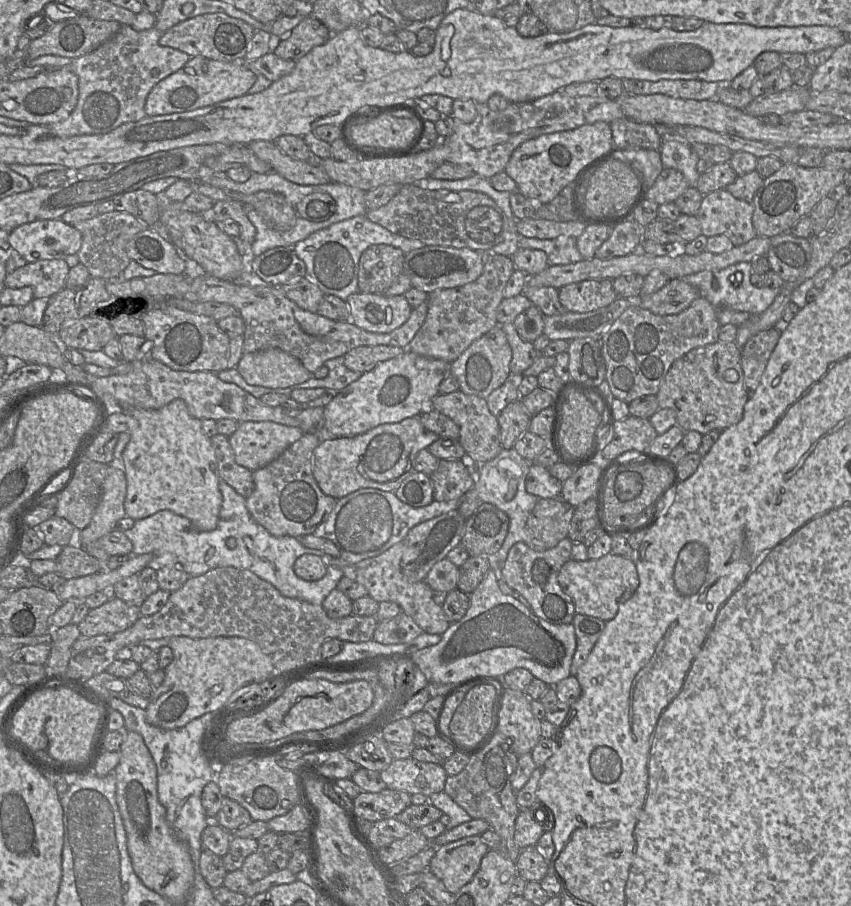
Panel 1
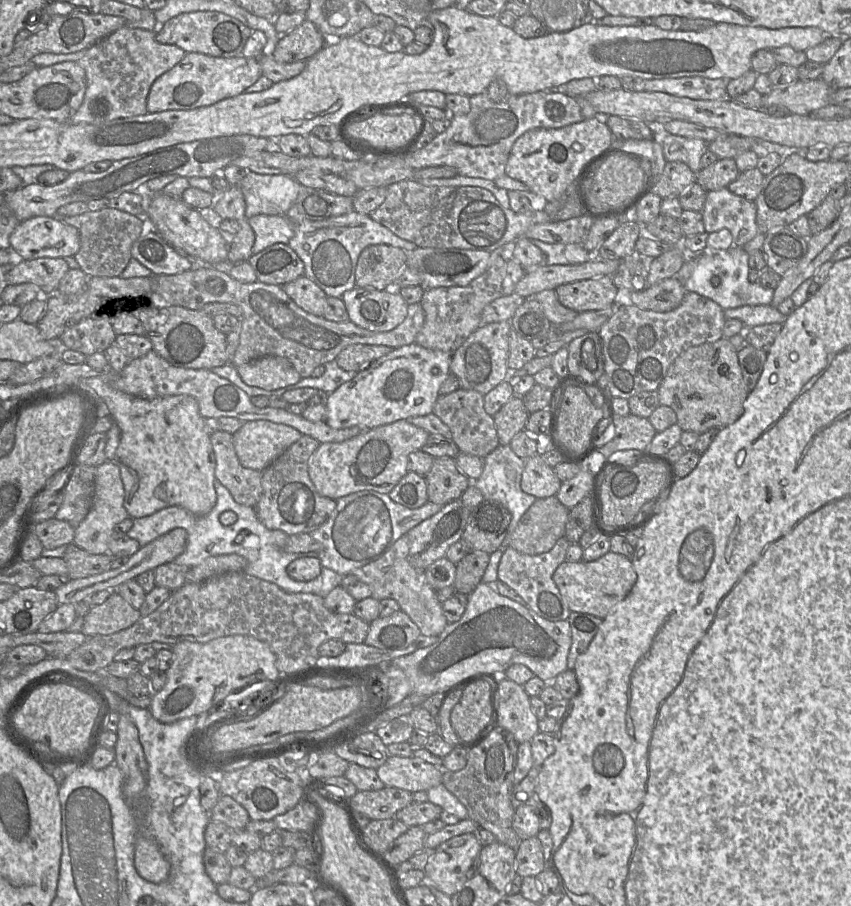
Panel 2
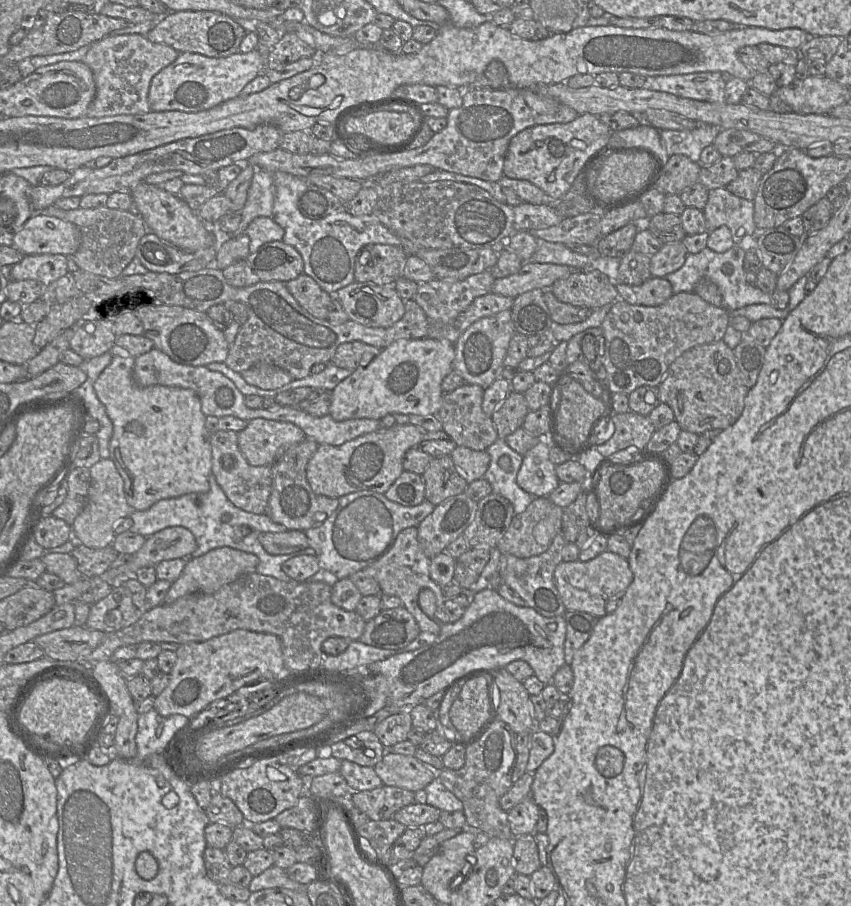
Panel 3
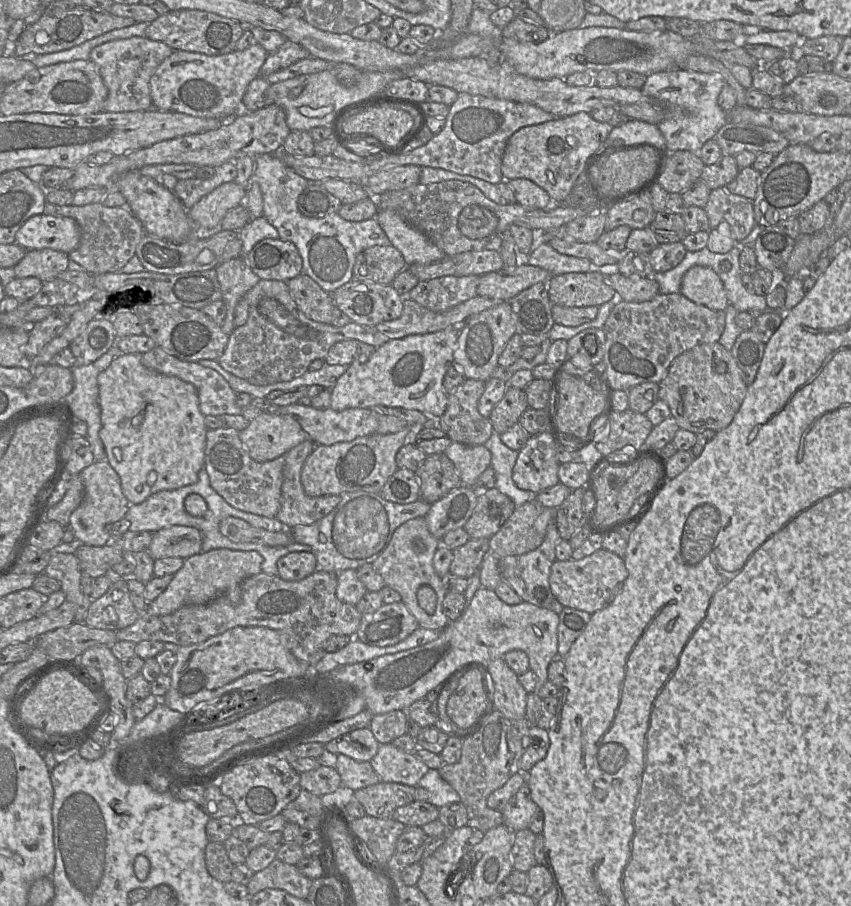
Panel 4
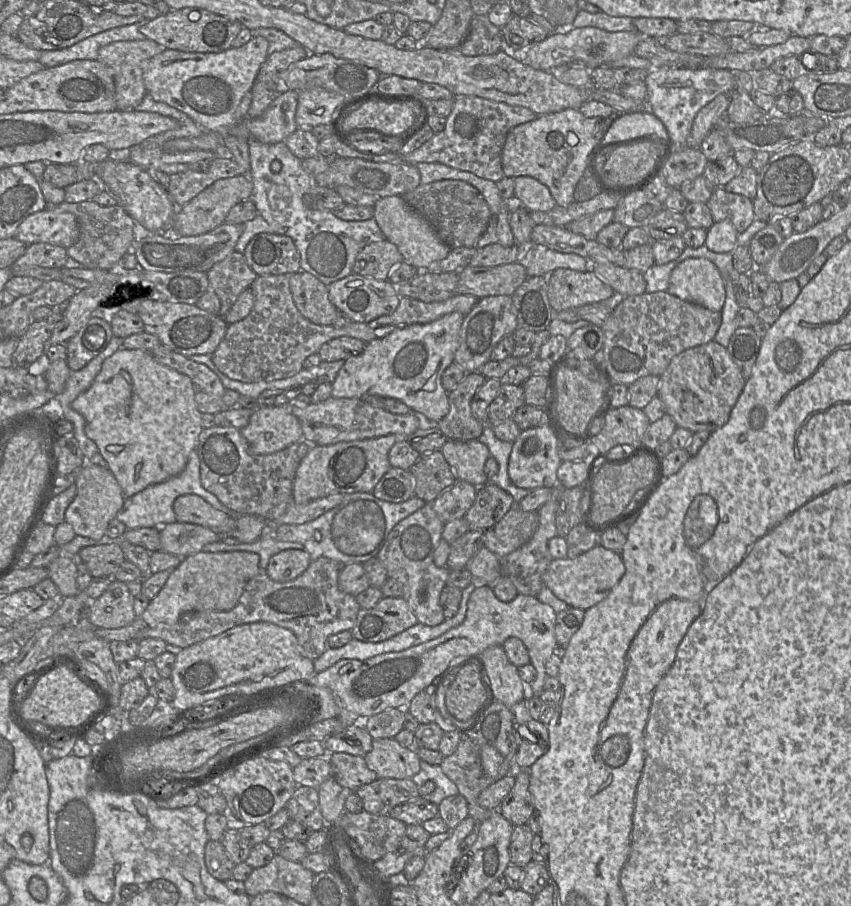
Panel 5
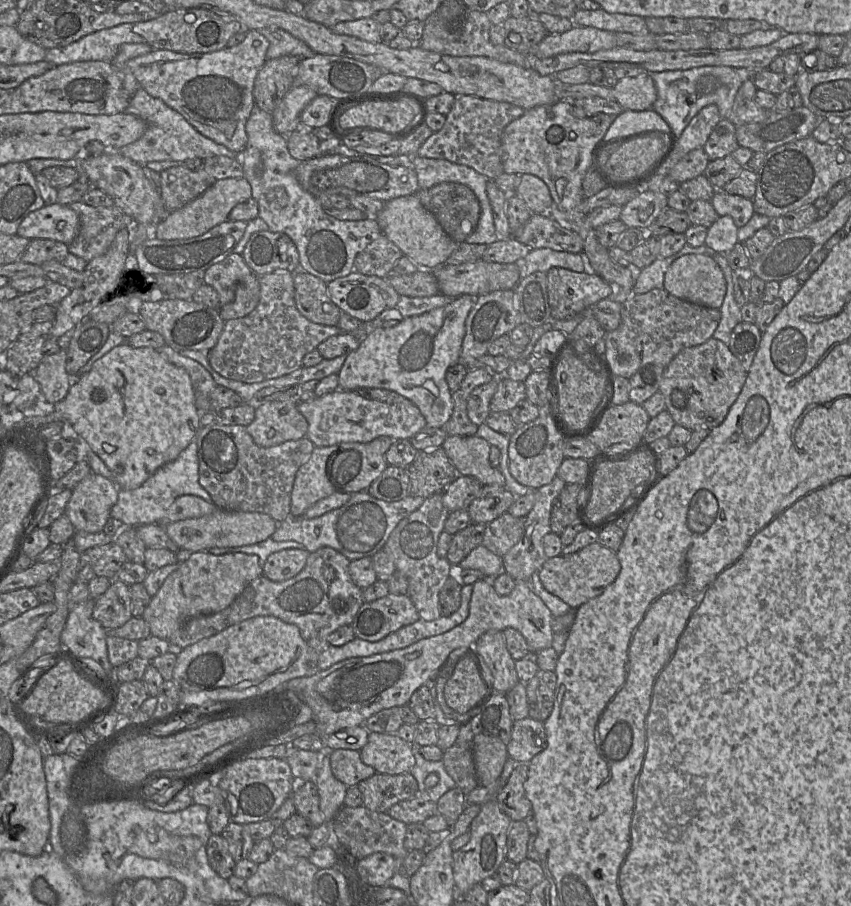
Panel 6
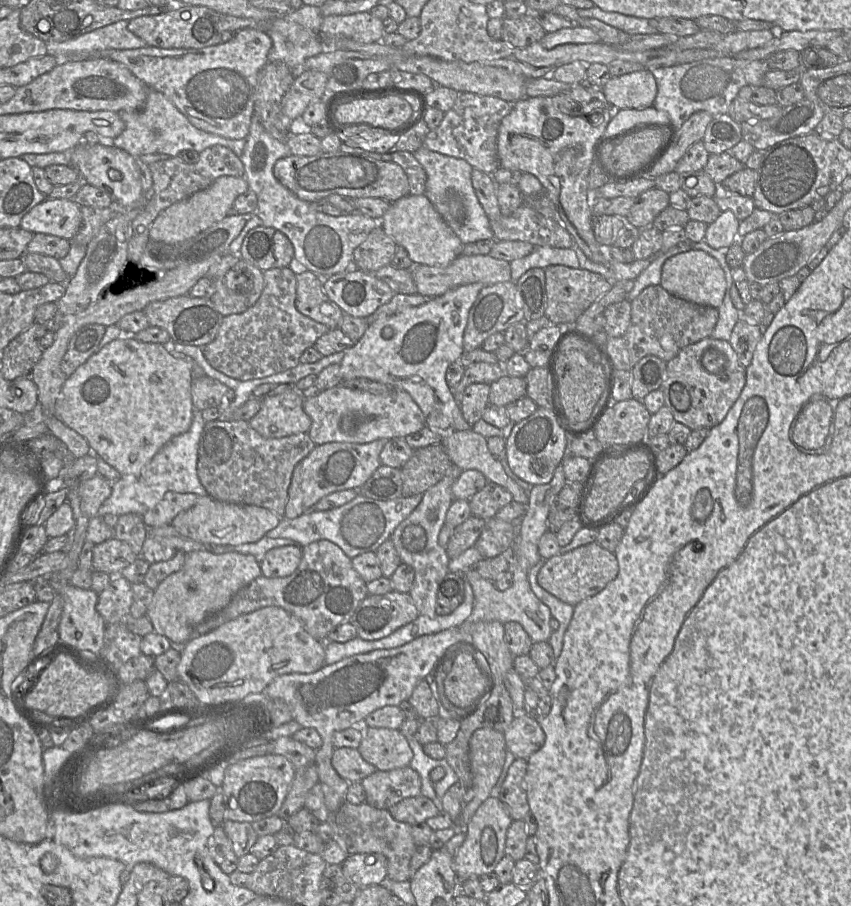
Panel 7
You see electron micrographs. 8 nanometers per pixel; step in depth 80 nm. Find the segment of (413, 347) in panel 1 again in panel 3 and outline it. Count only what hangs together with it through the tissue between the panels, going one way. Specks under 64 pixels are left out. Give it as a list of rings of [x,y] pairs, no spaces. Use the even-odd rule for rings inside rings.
[[[494,267],[493,270],[468,276],[463,280],[432,279],[425,283],[418,283],[419,287],[413,300],[423,309],[429,320],[429,335],[426,338],[446,339],[455,344],[462,333],[455,327],[456,318],[474,299],[491,293],[495,279]]]

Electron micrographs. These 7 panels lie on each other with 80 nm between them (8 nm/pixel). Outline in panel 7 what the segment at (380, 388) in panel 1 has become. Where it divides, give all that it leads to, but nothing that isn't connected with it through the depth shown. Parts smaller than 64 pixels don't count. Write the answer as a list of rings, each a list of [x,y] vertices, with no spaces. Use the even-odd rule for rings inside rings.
[[[482,283],[461,285],[430,298],[422,305],[410,307],[400,313],[380,316],[368,325],[363,336],[352,347],[345,350],[340,363],[341,380],[365,377],[405,390],[423,412],[427,427],[438,432],[452,431],[457,399],[454,397],[453,389],[446,382],[446,371],[464,353],[463,337],[469,311],[484,286]],[[386,326],[394,330],[393,336],[389,339],[382,336],[382,330]]]

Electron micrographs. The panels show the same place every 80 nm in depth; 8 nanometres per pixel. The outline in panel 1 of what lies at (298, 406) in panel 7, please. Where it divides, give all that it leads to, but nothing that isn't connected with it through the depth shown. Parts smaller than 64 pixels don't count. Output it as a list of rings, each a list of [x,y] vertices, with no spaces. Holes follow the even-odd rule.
[[[272,421],[241,422],[229,442],[236,463],[253,472],[271,463],[303,435],[299,427]]]

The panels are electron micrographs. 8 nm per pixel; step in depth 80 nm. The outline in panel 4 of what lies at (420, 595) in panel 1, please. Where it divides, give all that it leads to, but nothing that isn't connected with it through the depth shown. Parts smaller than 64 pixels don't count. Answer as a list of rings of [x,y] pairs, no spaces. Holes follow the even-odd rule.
[[[417,517],[404,522],[393,533],[382,554],[372,562],[373,568],[382,576],[385,585],[397,591],[401,601],[416,618],[419,626],[425,629],[442,631],[450,622],[443,613],[443,600],[446,593],[446,578],[441,578],[433,567],[433,557],[441,545],[441,540],[428,530],[425,517]],[[421,586],[431,587],[437,596],[435,612],[427,614],[418,604],[417,591]]]

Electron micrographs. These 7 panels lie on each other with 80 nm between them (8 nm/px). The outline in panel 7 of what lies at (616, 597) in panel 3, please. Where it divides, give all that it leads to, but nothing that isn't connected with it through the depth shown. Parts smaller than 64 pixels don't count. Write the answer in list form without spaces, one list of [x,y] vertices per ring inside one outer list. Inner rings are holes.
[[[593,542],[546,560],[538,573],[537,580],[538,584],[551,595],[575,606],[602,591],[616,578],[618,572],[619,565],[615,554]]]

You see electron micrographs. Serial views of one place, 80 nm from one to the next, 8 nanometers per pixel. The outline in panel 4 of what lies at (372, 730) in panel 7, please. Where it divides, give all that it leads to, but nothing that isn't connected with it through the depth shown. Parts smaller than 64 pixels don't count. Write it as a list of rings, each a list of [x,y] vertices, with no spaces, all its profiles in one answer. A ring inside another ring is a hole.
[[[392,743],[379,744],[370,764],[381,781],[413,787],[417,786],[419,780],[429,770],[415,753],[404,752]]]

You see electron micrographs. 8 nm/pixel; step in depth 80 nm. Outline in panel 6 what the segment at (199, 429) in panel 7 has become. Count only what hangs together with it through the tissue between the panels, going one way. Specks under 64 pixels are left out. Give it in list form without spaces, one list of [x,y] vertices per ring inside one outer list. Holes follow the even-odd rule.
[[[194,439],[175,460],[157,469],[140,487],[132,490],[120,489],[110,516],[120,520],[124,527],[137,527],[162,523],[169,507],[182,495],[196,495],[208,503],[213,503],[209,493],[199,483],[197,452],[197,439]]]

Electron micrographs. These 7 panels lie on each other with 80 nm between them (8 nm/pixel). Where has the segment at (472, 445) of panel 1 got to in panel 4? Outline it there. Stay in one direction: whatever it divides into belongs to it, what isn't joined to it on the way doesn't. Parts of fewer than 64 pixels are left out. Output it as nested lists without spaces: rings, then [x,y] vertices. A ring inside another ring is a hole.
[[[466,378],[452,392],[448,392],[448,404],[438,419],[438,427],[452,442],[465,445],[484,445],[493,432],[489,418],[482,416],[477,408],[478,401],[485,389],[485,381]]]

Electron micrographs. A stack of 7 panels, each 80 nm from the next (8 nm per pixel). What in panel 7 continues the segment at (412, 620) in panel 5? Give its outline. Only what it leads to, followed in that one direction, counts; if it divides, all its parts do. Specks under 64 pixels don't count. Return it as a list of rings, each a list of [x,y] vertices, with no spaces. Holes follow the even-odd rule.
[[[393,590],[383,595],[367,595],[350,622],[361,639],[379,640],[418,616],[419,612],[410,594]]]

